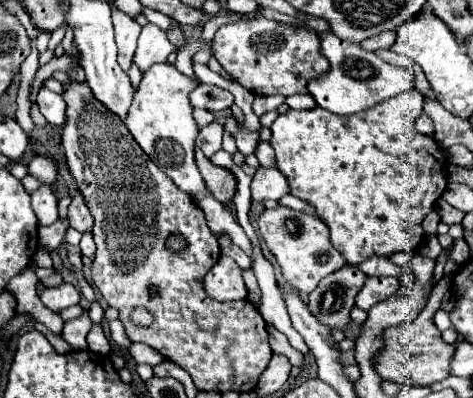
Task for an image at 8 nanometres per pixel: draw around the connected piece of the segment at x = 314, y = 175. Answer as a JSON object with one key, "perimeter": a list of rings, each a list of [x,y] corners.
{"perimeter":[[[412,87],[406,93],[390,97],[374,109],[352,113],[350,117],[334,117],[324,109],[294,111],[278,115],[272,123],[270,145],[276,151],[276,165],[288,179],[290,193],[316,209],[316,215],[330,229],[330,241],[348,263],[362,263],[372,255],[392,255],[398,251],[416,253],[424,231],[420,227],[424,215],[434,207],[436,199],[444,193],[446,181],[446,155],[442,147],[418,133],[414,121],[422,115],[424,97]]]}

